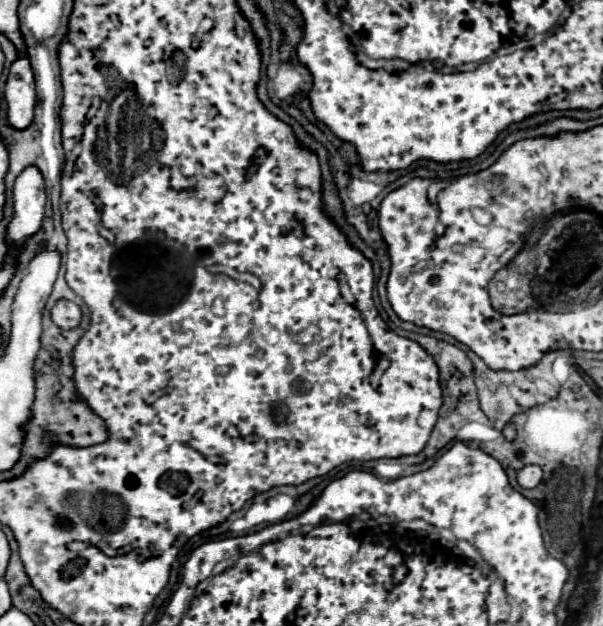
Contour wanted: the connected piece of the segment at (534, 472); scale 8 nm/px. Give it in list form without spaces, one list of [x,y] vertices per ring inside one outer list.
[[[524,466],[518,472],[518,484],[522,488],[536,488],[542,480],[542,468],[540,466]]]

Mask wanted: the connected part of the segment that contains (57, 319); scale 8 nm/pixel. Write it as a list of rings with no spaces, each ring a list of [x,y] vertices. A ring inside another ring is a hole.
[[[58,300],[56,306],[52,308],[52,320],[58,328],[62,330],[72,330],[80,324],[82,320],[82,310],[78,308],[78,304],[70,302],[70,300]]]

